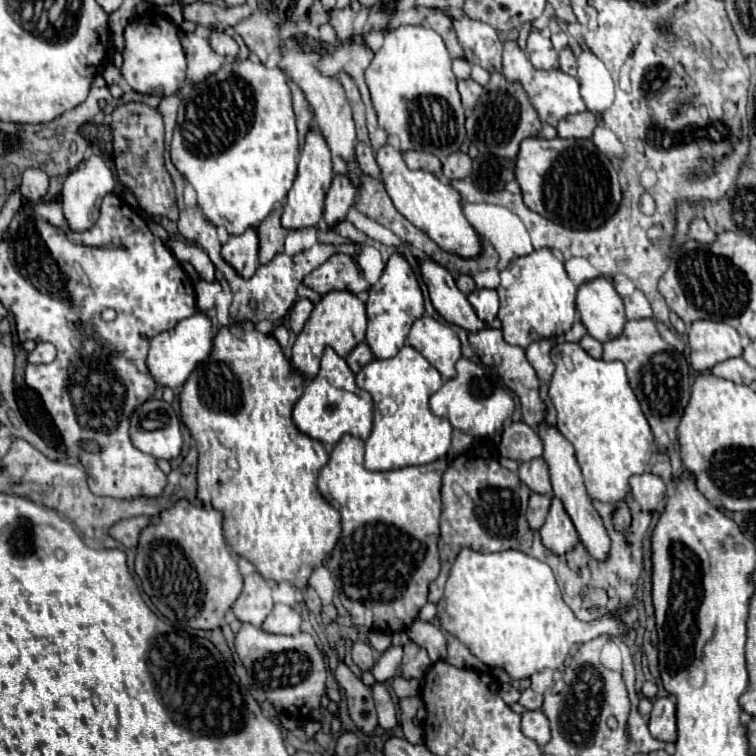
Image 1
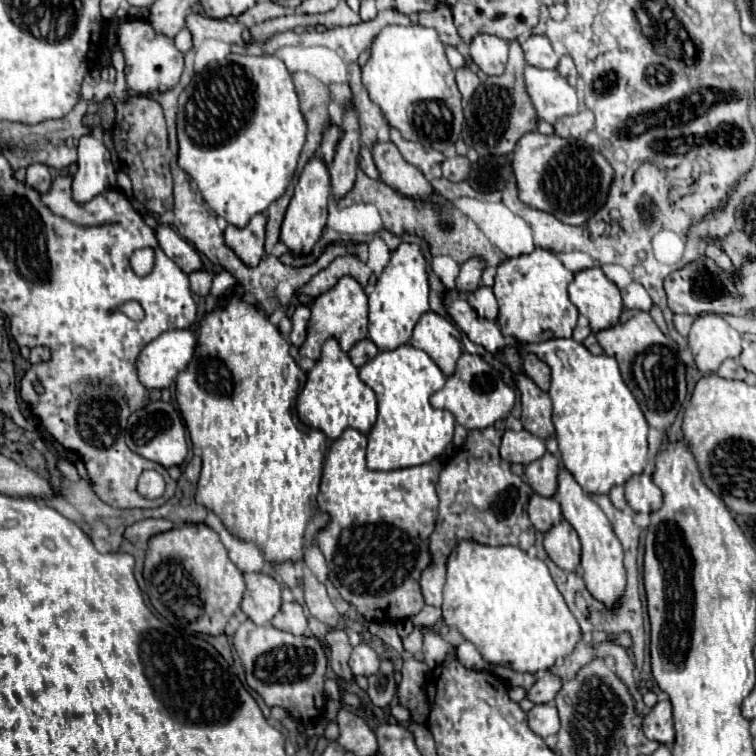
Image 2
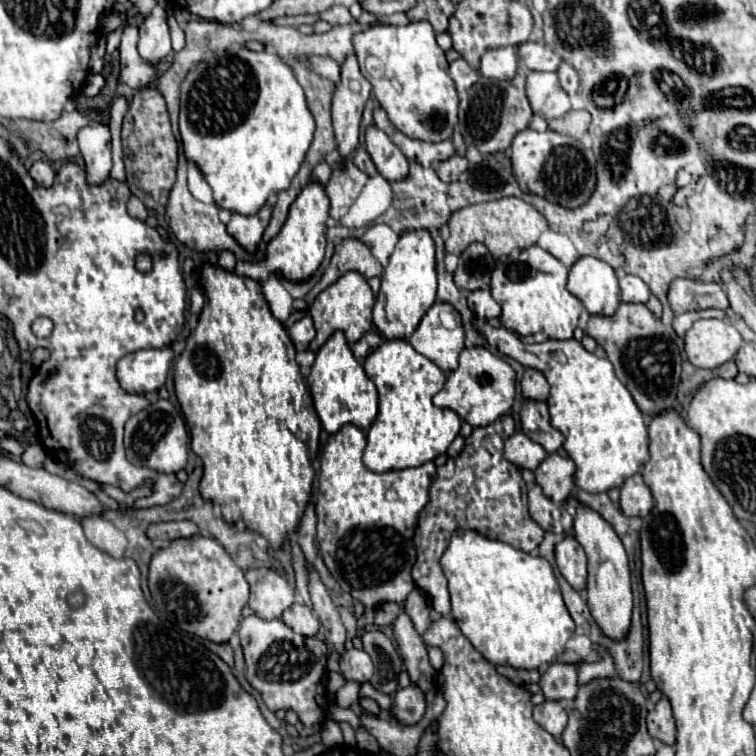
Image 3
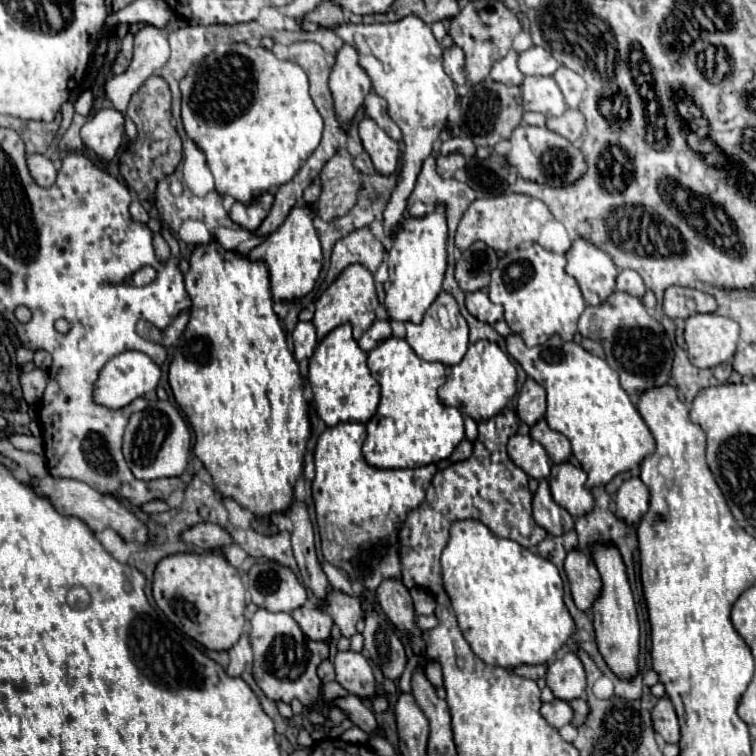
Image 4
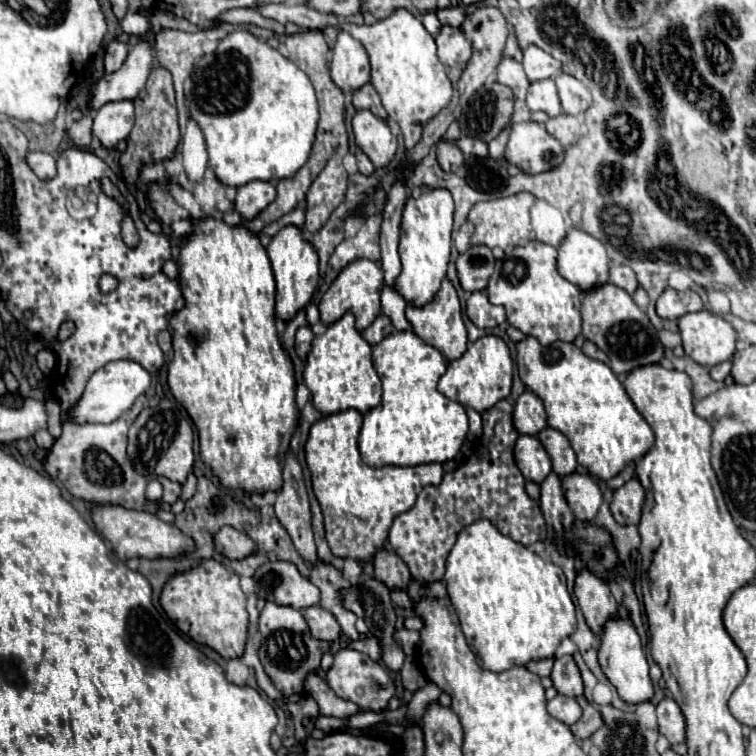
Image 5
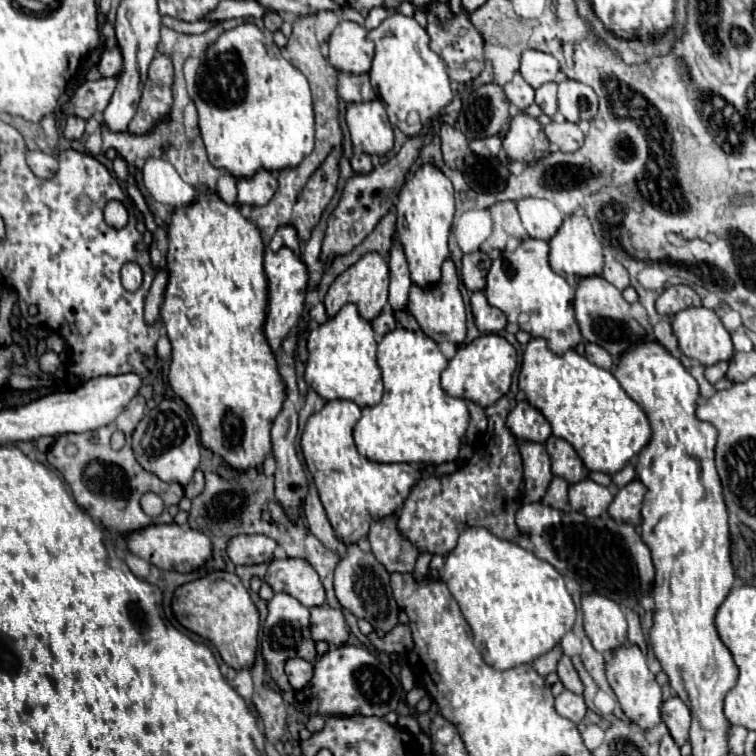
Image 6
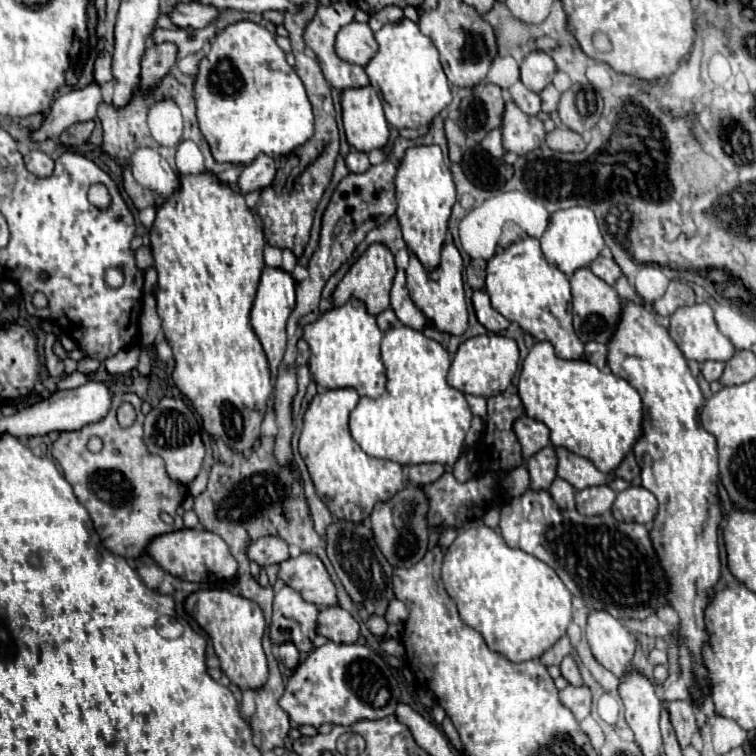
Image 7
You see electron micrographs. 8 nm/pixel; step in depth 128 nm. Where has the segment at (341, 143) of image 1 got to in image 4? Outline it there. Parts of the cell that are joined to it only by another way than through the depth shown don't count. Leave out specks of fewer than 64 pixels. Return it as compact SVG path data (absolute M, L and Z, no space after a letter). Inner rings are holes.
M318 182L310 184L310 186L304 190L302 204L306 204L306 206L314 206L314 202L318 200L318 194L320 194L320 186L318 186Z

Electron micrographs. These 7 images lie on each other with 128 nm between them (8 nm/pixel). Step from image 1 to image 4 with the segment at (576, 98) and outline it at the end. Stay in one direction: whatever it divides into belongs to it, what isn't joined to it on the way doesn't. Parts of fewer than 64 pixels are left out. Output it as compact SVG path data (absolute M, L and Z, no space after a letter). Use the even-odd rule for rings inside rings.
M526 76L522 82L524 110L542 112L546 118L560 116L566 110L564 96L552 76Z

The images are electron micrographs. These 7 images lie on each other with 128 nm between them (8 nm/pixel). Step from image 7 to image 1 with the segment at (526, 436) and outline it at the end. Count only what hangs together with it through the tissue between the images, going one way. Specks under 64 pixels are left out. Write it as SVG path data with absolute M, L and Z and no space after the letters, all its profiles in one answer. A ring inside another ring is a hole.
M540 340L532 342L526 348L526 358L536 370L536 376L540 378L542 384L548 384L552 374L554 374L554 362L550 360L550 348L556 344L556 340Z

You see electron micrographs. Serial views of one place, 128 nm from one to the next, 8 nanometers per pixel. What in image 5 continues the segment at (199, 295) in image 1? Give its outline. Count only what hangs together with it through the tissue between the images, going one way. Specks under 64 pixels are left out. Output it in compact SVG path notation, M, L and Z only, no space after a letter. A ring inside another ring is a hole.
M286 226L276 236L272 236L266 252L276 280L276 318L280 318L282 322L290 322L298 314L298 310L302 310L310 302L316 290L318 256L312 244L302 238L302 232L296 226Z

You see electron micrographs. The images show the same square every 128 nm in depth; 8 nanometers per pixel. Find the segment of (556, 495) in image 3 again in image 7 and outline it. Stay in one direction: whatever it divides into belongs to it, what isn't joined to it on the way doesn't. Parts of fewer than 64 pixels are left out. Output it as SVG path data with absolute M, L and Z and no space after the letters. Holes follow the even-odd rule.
M592 486L576 492L576 508L580 514L598 516L612 508L616 492L610 486Z

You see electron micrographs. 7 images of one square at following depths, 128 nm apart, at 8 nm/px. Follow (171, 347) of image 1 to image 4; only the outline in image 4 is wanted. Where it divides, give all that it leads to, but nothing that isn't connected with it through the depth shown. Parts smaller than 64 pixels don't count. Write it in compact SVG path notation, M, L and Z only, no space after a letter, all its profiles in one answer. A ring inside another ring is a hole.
M122 352L118 356L114 356L102 370L100 376L94 384L94 400L96 404L104 406L104 408L112 408L112 410L120 410L126 408L132 400L148 394L150 390L156 388L160 380L160 368L142 352Z

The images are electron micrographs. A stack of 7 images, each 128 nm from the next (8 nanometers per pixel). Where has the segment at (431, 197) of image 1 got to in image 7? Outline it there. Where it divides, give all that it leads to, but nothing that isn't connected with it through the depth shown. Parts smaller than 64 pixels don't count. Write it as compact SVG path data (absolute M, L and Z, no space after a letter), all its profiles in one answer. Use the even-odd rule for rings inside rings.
M368 84L364 88L346 88L340 96L342 120L348 144L360 152L384 148L388 142L388 122L384 118L378 92Z

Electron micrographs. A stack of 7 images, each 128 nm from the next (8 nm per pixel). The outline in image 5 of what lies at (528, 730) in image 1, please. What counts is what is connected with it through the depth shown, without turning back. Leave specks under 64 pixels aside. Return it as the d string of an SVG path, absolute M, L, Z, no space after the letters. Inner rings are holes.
M558 694L554 700L548 702L548 712L550 712L554 718L562 720L564 724L568 724L568 726L574 724L574 722L578 722L580 716L582 716L582 708L580 708L580 704L576 702L576 698L562 696L562 694Z

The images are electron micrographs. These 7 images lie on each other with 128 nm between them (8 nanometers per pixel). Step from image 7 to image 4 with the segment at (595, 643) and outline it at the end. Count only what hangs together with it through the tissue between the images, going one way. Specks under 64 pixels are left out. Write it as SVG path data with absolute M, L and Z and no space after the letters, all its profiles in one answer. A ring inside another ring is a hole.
M572 550L566 556L564 570L570 580L570 590L576 606L582 612L590 612L592 604L596 602L596 596L600 596L602 580L598 574L598 568L594 566L592 558L580 550Z

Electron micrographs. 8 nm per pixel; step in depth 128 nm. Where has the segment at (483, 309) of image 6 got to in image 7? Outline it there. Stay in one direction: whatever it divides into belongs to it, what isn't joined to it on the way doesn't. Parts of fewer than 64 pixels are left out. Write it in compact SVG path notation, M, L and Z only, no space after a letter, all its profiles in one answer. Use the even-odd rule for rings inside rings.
M476 290L476 292L474 292L472 304L474 304L474 310L476 310L478 322L480 322L486 330L490 330L490 332L504 332L504 330L508 328L510 322L492 308L490 296L488 296L484 290Z

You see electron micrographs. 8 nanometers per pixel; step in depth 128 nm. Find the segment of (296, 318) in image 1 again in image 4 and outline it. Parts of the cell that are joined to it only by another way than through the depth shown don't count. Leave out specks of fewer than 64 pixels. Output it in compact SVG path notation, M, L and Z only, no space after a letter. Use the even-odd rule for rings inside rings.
M298 322L294 332L292 332L292 340L294 340L294 354L298 360L310 358L318 338L316 338L316 328L312 322Z

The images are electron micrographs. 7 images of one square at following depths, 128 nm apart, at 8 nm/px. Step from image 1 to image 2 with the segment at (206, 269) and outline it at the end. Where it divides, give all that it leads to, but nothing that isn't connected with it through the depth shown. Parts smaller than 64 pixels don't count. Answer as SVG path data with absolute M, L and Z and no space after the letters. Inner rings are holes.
M160 224L156 228L156 238L158 238L158 246L162 248L162 252L168 258L172 258L182 268L182 272L190 274L202 268L202 258L196 252L196 248L190 242L186 242L182 236L178 236L174 228Z

